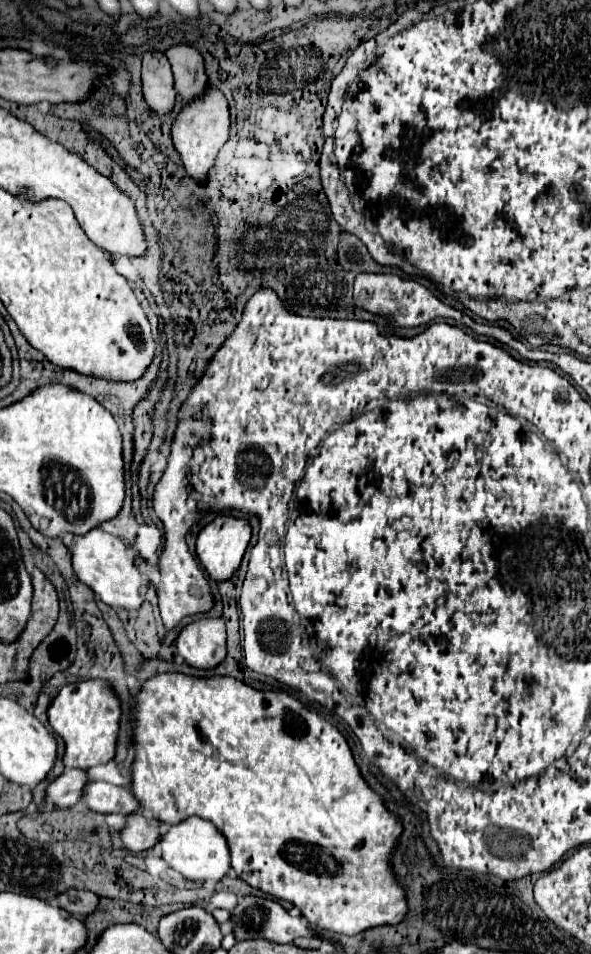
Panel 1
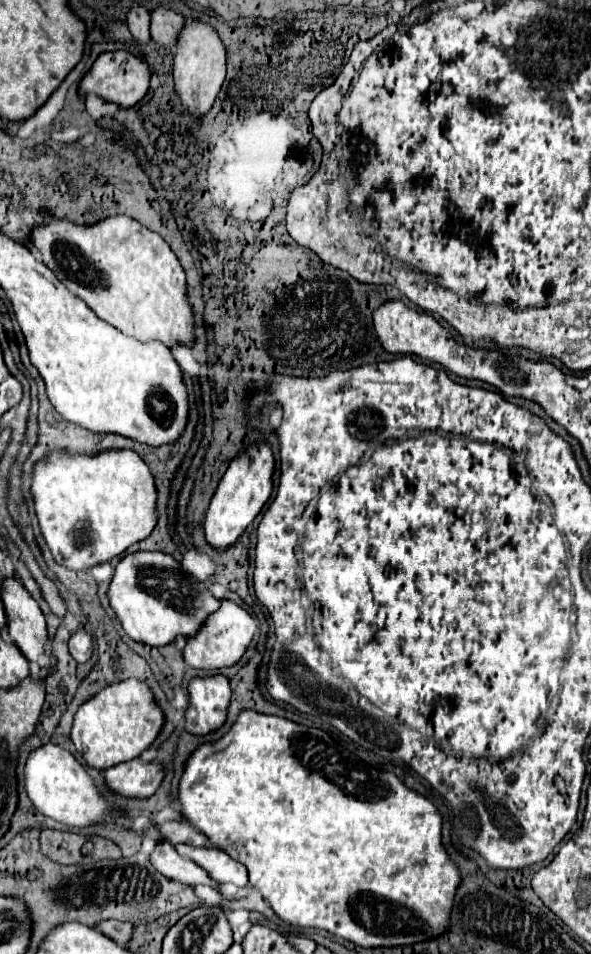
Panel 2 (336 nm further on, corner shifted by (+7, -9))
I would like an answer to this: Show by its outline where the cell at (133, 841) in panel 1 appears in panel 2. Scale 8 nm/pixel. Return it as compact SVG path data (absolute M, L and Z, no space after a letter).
M162 842L162 844L156 846L156 850L152 852L152 864L166 878L176 880L180 884L186 884L186 886L204 884L204 886L218 888L218 882L214 882L208 876L208 872L204 872L192 860L186 860L186 858L178 856L178 852L174 850L174 846L170 842Z

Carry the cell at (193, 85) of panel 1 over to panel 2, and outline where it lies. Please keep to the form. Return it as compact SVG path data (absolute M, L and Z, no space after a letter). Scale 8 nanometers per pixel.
M154 8L152 10L152 22L150 22L150 34L152 40L162 46L174 46L178 32L184 26L184 18L180 12L174 12L170 8Z

